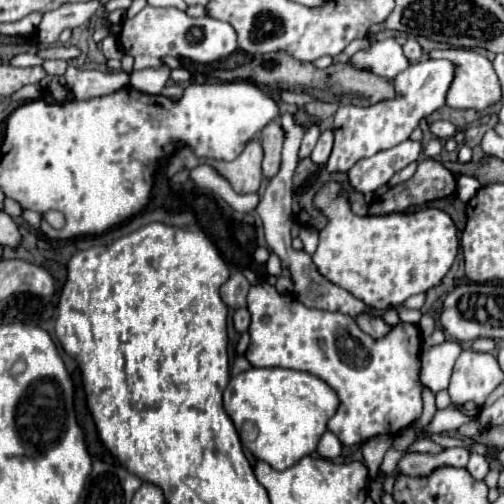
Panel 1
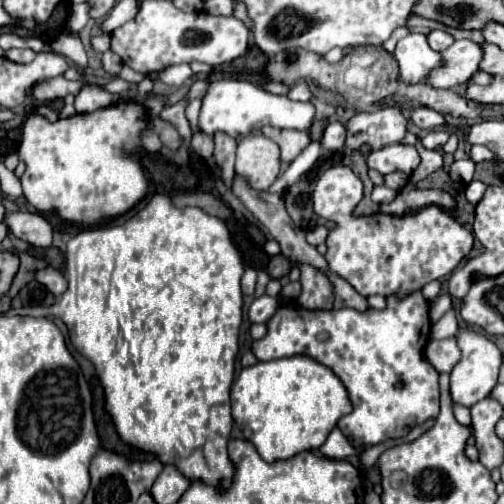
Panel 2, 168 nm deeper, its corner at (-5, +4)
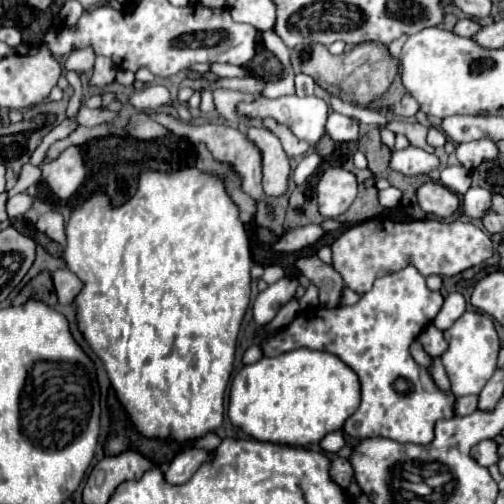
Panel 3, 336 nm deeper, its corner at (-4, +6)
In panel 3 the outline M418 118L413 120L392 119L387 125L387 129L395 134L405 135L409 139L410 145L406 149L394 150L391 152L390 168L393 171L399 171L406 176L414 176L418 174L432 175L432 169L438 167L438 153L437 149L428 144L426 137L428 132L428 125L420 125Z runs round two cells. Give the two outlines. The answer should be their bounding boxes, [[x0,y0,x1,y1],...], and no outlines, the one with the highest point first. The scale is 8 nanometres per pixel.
[[387,118,437,153],[390,145,438,176]]

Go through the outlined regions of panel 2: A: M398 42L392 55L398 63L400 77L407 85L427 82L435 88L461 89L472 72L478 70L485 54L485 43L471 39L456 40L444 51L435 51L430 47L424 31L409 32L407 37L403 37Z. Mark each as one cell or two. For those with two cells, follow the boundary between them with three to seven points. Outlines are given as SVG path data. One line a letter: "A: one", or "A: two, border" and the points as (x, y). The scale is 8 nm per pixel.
A: two, border (442, 52), (443, 65), (435, 69), (427, 77), (427, 82)

